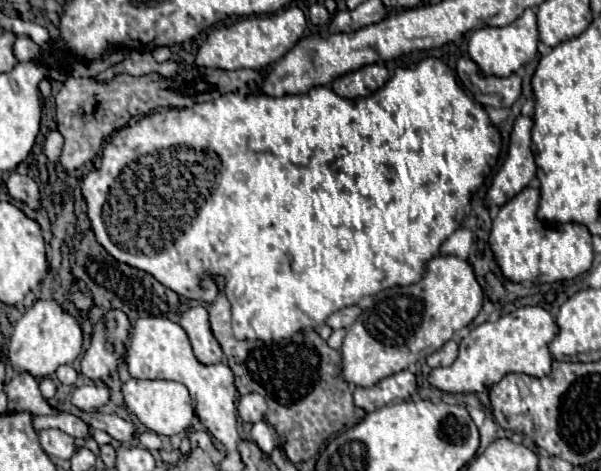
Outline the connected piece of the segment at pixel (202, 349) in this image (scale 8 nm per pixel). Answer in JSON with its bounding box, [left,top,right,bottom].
[180,306,224,364]

